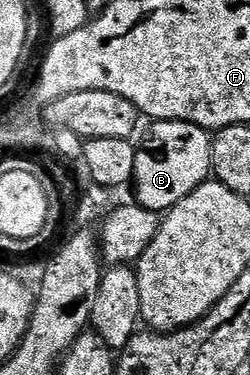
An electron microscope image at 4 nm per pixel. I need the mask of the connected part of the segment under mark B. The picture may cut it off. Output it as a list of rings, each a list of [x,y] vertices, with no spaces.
[[[154,121],[152,126],[153,134],[157,137],[157,154],[153,150],[138,149],[135,156],[135,172],[133,173],[131,190],[137,193],[136,205],[148,210],[168,212],[175,204],[179,204],[179,200],[183,200],[183,196],[195,192],[195,188],[210,181],[213,174],[213,140],[210,131],[190,122]]]

